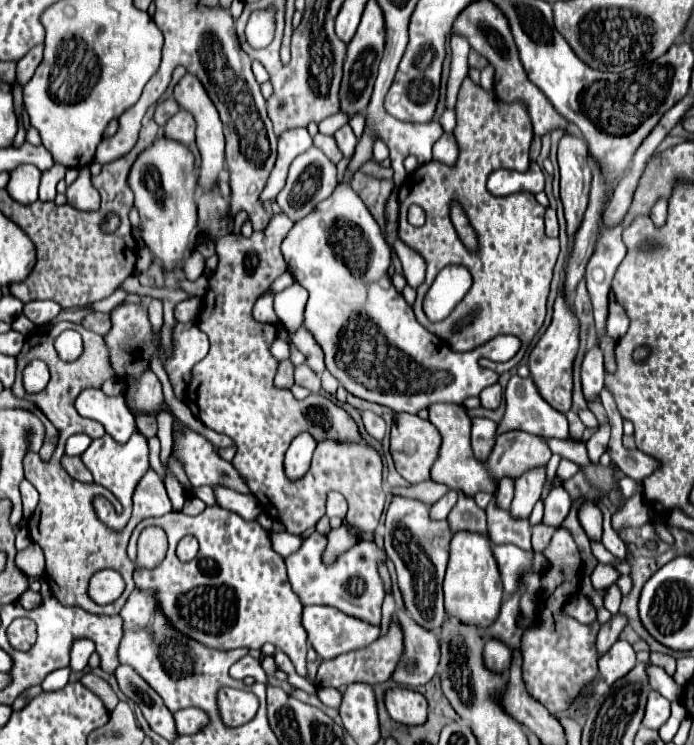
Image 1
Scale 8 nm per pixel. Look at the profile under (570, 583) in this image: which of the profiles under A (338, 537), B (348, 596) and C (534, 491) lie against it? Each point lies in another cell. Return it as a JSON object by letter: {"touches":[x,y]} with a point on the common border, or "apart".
{"A":"apart","B":"apart","C":"apart"}

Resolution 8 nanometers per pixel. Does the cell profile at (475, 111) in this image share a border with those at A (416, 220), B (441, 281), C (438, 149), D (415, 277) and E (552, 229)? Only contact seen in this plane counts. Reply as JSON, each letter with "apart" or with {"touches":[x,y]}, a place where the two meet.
{"A":{"touches":[422,210]},"B":{"touches":[458,303]},"C":{"touches":[457,153]},"D":{"touches":[418,254]},"E":{"touches":[544,227]}}

